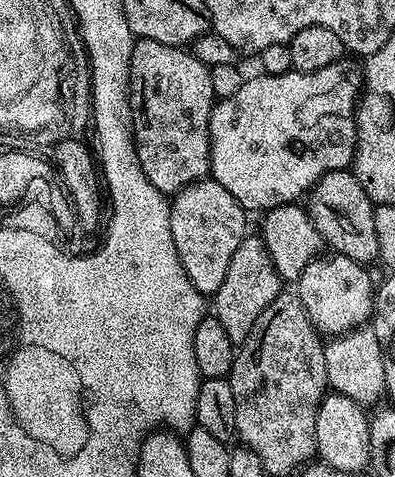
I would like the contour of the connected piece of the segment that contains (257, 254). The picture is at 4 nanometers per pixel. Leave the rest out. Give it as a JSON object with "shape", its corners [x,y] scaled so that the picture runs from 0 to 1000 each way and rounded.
{"shape":[[[625,493],[615,497],[608,518],[587,535],[587,551],[577,551],[577,568],[567,577],[567,593],[537,618],[537,656],[557,669],[567,694],[577,694],[577,711],[608,719],[628,711],[633,690],[648,677],[653,662],[699,627],[699,618],[716,612],[719,591],[704,574],[678,530],[678,518],[661,495]]]}

